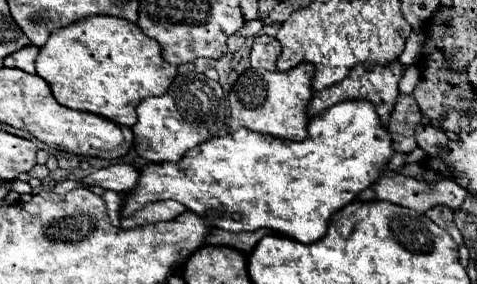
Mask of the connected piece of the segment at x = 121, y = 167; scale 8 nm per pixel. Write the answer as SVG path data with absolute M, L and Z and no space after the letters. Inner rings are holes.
M114 164L102 170L92 172L90 176L80 180L80 186L100 186L104 190L114 190L114 192L128 192L134 188L138 182L138 170L130 164Z

